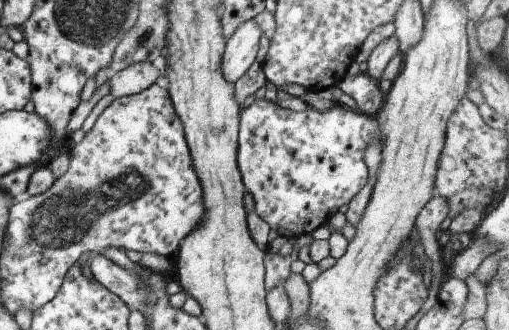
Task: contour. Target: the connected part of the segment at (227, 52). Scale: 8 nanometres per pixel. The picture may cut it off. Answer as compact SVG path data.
M250 19L228 37L222 58L222 73L226 81L235 84L248 71L260 49L262 34L262 29Z

